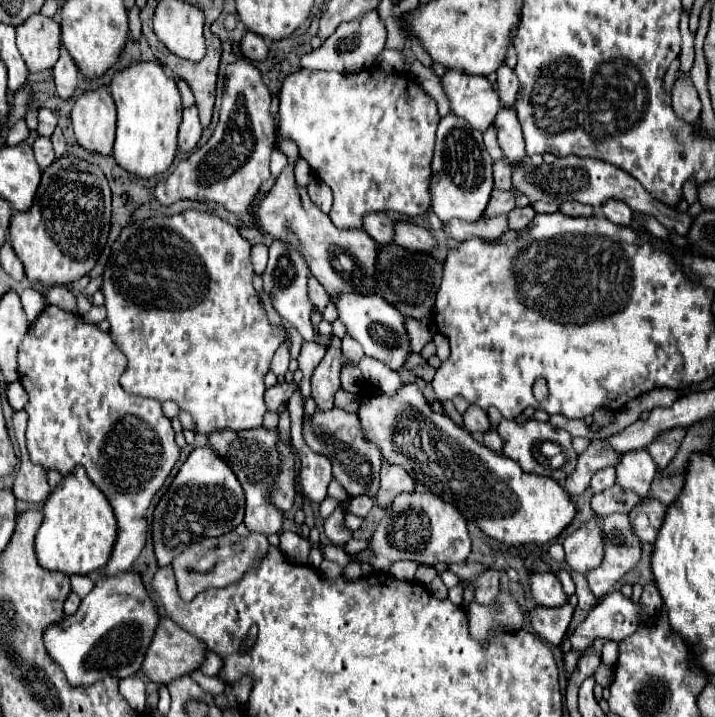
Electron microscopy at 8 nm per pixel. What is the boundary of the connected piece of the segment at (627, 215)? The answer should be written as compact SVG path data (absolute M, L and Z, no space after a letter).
M607 201L601 207L601 211L609 221L613 221L617 225L625 225L625 227L633 225L633 211L629 209L629 205L625 205L621 201Z

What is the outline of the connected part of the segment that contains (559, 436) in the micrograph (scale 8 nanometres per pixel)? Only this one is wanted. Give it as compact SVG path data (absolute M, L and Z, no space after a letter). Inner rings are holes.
M503 419L503 421L499 423L497 431L499 431L499 435L501 435L503 441L505 441L503 455L505 455L505 457L511 457L513 461L517 461L523 471L527 471L527 473L537 473L537 475L549 475L549 477L553 477L553 479L559 481L559 483L563 483L563 481L575 471L577 453L575 453L573 447L571 447L571 439L573 439L573 437L571 437L567 431L555 429L551 423L539 423L539 421L535 421L535 419L529 419L525 425L517 425L515 421ZM543 441L553 441L553 443L557 443L557 445L561 445L561 447L565 449L567 463L565 463L561 469L551 469L551 467L547 465L547 461L541 457L541 443L543 443Z

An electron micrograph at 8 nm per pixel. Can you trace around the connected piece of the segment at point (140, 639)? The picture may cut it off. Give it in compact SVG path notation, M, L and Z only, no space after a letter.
M135 571L101 575L95 581L93 591L81 601L79 611L45 631L45 647L51 659L63 667L67 681L73 687L91 685L107 675L125 679L139 673L157 625L157 607Z

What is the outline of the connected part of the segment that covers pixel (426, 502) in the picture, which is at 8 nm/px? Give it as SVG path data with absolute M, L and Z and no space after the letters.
M423 491L423 493L401 493L395 497L391 509L385 511L375 531L369 537L367 551L373 555L367 559L373 571L385 573L387 565L409 559L409 561L465 561L471 553L471 539L467 533L465 517L457 511L455 505L443 501L441 497Z

